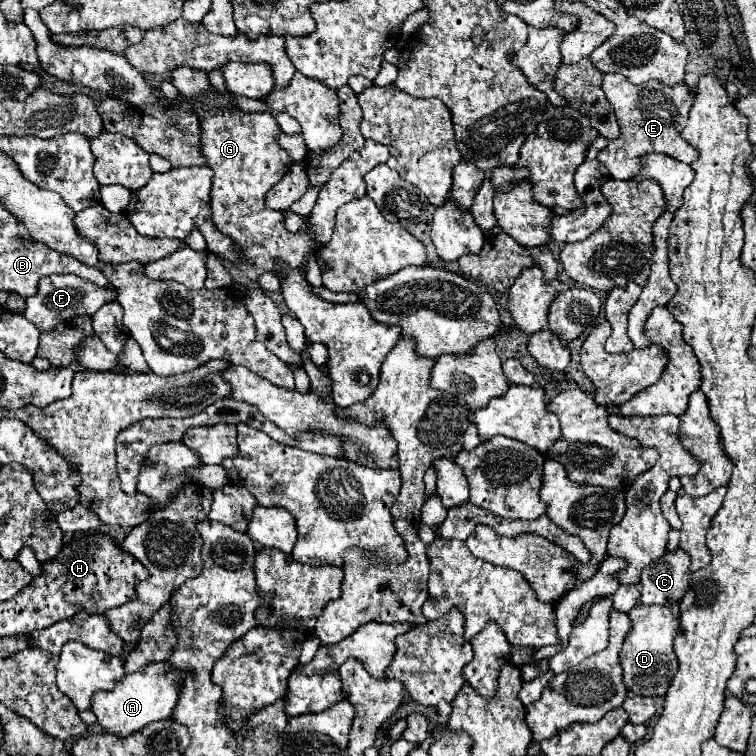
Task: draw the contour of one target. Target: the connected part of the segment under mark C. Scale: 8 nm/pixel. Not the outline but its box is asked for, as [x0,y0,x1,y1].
[640,548,690,604]

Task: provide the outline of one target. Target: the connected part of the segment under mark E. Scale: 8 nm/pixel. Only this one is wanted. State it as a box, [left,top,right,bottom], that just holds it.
[598,74,698,180]

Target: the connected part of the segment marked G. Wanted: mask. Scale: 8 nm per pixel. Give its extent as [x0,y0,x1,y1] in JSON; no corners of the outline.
[170,68,318,272]

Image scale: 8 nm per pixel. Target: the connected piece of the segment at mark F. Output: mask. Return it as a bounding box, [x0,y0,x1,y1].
[24,274,116,332]

